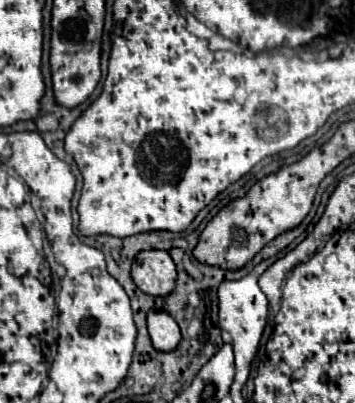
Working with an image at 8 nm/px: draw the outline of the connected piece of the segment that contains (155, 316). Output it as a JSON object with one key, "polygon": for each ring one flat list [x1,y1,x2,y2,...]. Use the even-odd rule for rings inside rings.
{"polygon":[[151,310,147,314,147,328,151,336,151,344,159,352,171,352,177,348,181,340,181,332,177,322,163,310]]}

